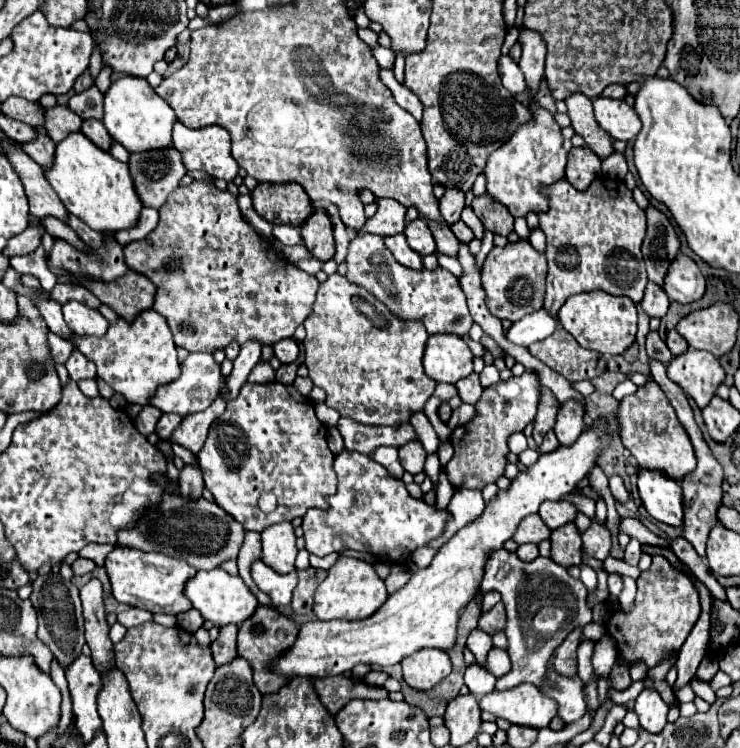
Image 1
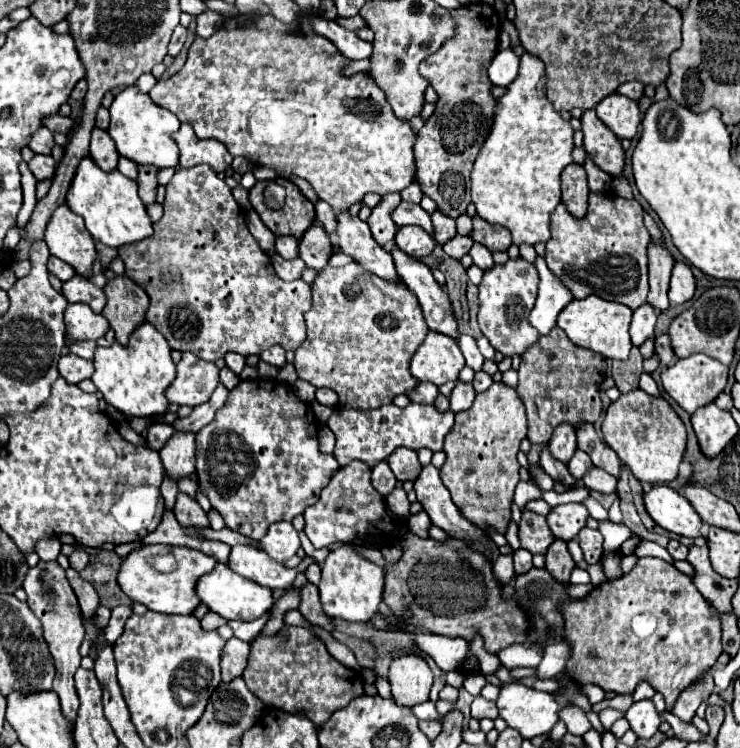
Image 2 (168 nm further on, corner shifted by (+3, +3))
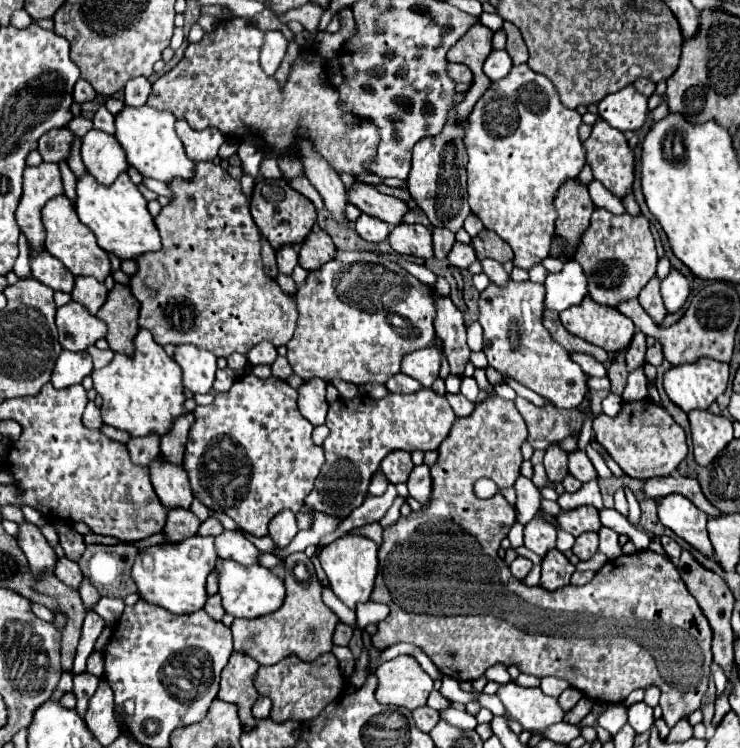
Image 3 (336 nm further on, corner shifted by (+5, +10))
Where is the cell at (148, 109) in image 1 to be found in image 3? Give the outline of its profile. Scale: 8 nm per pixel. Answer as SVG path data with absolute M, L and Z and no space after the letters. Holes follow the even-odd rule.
M126 106L122 114L116 116L116 140L126 152L128 164L134 166L144 178L154 178L170 184L172 180L192 180L196 162L184 152L184 146L174 130L176 118L170 112L158 112L154 108L130 108Z

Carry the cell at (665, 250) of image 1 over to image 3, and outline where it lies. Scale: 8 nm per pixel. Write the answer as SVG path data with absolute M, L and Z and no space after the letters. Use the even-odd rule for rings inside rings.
M656 276L646 284L646 288L640 292L638 300L640 300L642 308L648 312L648 316L654 320L654 324L662 324L662 320L666 318L666 308L660 298L660 280Z

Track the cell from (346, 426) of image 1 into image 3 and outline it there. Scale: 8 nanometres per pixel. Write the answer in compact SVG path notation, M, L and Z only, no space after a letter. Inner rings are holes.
M420 388L412 394L388 394L380 400L366 394L356 398L338 398L328 408L326 426L330 428L324 440L324 464L314 480L312 492L306 496L304 506L308 512L324 512L338 518L348 518L368 496L368 486L378 470L382 458L394 450L436 450L448 436L456 416L446 396L436 394L432 388Z

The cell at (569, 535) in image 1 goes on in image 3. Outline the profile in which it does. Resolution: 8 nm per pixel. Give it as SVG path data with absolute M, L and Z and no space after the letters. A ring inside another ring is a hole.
M550 550L542 560L542 580L540 586L548 592L554 592L562 586L570 584L570 576L576 568L568 562L568 558L560 550Z

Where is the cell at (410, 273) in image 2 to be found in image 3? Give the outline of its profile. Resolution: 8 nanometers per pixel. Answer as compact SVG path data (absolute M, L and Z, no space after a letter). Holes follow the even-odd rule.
M436 296L436 334L442 340L444 354L450 364L450 374L462 376L464 368L468 364L470 348L466 344L466 326L462 312L452 304L450 298L440 298Z

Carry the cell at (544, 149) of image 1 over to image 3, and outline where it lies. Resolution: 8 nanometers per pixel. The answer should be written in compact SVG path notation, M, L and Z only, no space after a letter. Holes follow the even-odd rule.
M528 64L514 66L506 78L492 82L468 116L464 126L464 146L468 154L468 204L486 230L496 232L506 244L510 244L516 268L530 270L550 256L556 222L556 208L552 206L554 198L568 180L578 178L586 164L586 150L578 138L580 124L582 116L576 110L566 108L560 102L554 84L532 72Z

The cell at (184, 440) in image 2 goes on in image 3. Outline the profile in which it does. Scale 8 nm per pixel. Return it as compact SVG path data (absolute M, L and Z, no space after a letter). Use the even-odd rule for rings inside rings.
M156 458L150 464L150 478L162 506L184 510L190 508L194 496L190 492L190 482L186 480L186 472L182 466Z

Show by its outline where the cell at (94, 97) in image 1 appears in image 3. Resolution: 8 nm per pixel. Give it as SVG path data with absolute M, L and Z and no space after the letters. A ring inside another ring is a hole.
M104 106L94 114L92 122L94 122L96 130L102 130L106 134L114 134L114 116Z

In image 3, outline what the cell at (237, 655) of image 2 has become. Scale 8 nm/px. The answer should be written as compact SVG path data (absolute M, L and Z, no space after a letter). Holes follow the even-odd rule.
M234 652L226 668L222 670L218 698L238 706L238 716L244 732L254 730L258 722L252 714L252 706L258 700L258 690L254 686L258 668L260 664L250 660L250 656L242 656L240 652Z

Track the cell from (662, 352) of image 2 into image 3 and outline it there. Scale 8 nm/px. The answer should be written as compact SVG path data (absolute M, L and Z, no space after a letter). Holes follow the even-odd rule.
M646 338L646 344L648 344L648 350L646 350L646 362L652 364L652 366L660 366L664 356L662 356L662 346L656 338Z

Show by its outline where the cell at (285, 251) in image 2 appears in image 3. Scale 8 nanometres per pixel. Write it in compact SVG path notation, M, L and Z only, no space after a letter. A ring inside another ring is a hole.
M294 246L280 248L278 254L276 254L276 258L278 258L278 272L290 276L292 270L294 270L294 266L298 264L298 250Z

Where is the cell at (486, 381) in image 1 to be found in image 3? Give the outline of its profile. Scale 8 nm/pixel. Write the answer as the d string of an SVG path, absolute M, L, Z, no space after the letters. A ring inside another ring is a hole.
M462 378L462 388L460 388L460 392L468 398L468 400L472 400L472 402L476 402L476 396L478 396L478 384L476 384L476 380L474 378Z

